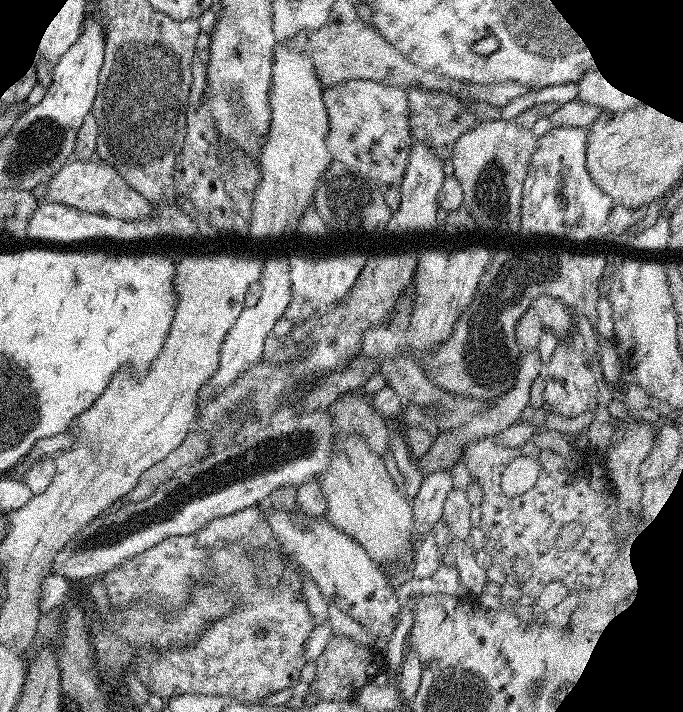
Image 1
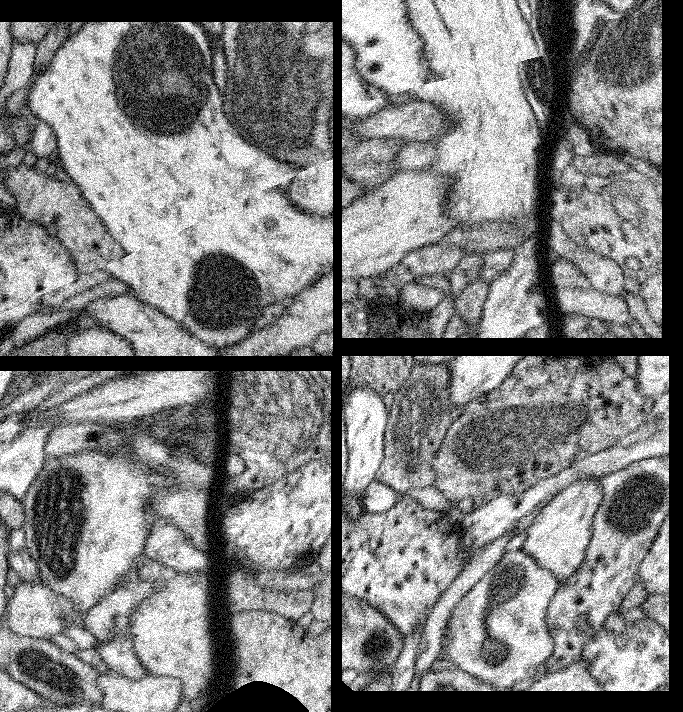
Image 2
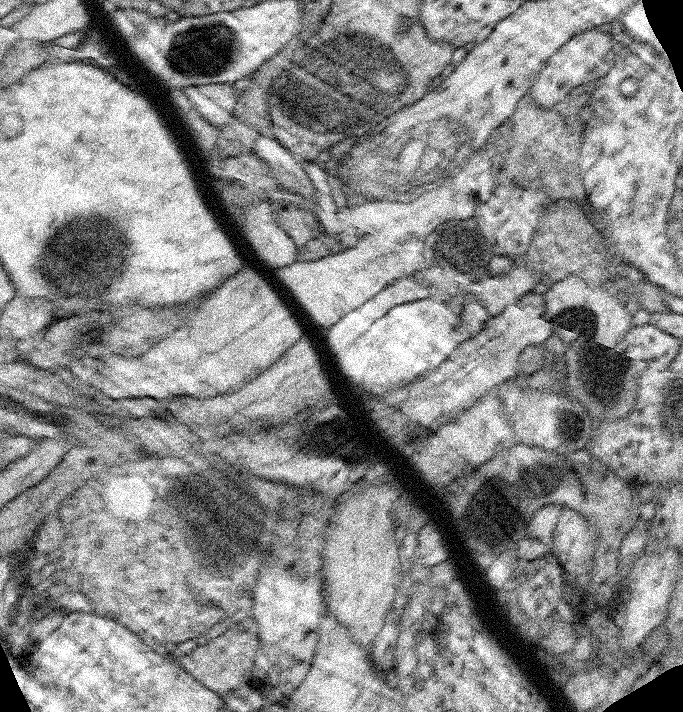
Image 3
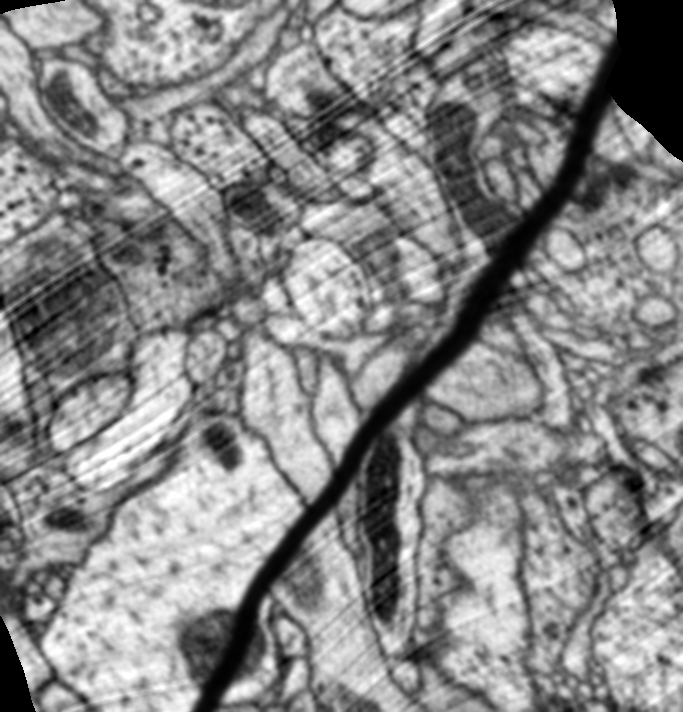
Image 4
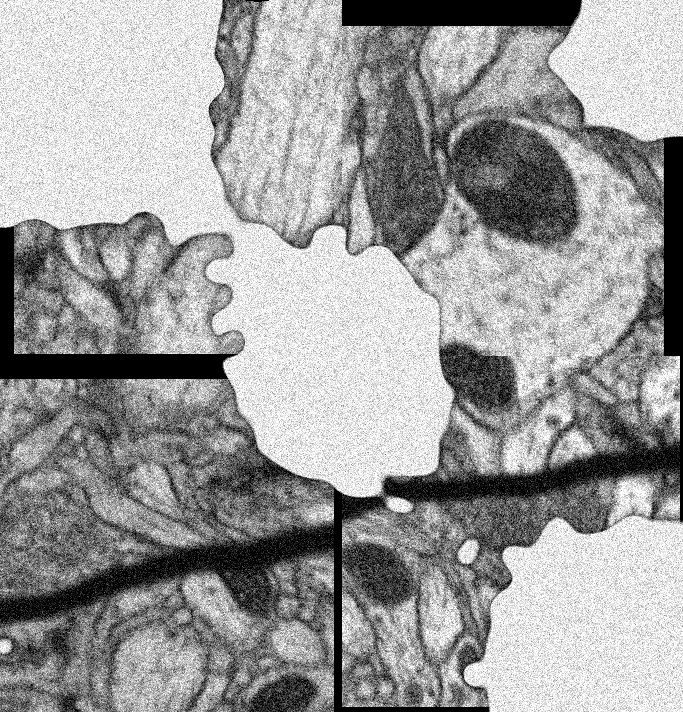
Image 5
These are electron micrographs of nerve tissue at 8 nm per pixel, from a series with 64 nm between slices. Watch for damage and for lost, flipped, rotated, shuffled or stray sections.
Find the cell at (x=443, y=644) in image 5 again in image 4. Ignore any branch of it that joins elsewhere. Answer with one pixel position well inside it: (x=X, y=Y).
(x=313, y=579)

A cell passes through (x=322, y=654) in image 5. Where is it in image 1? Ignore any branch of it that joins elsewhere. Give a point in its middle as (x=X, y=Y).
(x=492, y=162)

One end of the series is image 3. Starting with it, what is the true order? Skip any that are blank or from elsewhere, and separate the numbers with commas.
3, 1, 4, 2, 5

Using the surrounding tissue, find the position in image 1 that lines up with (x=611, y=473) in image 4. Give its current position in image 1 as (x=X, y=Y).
(x=376, y=643)

